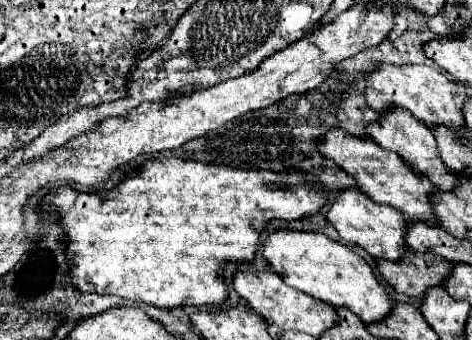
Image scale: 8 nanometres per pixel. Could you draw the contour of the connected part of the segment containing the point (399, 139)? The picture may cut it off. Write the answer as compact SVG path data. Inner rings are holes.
M393 109L389 113L383 113L377 123L367 125L367 133L377 145L381 145L389 151L395 151L407 163L417 167L437 189L453 191L455 175L451 171L447 171L447 167L443 167L443 161L439 159L439 149L437 149L437 143L435 143L435 137L433 137L431 129L425 123L421 123L419 119L415 119L409 111Z

